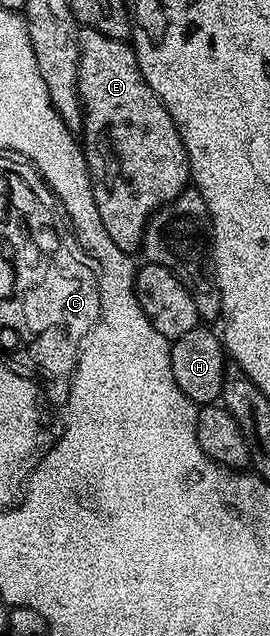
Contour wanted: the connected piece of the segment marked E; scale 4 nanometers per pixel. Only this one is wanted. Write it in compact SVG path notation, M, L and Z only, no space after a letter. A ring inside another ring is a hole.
M87 28L81 29L78 37L80 55L74 90L80 93L80 102L84 105L82 149L92 177L94 204L98 204L98 216L102 216L102 225L106 227L110 240L114 240L118 248L136 252L143 247L144 225L152 213L174 200L174 196L181 194L189 185L188 153L184 151L170 112L166 112L162 100L158 100L150 84L146 84L131 45Z

